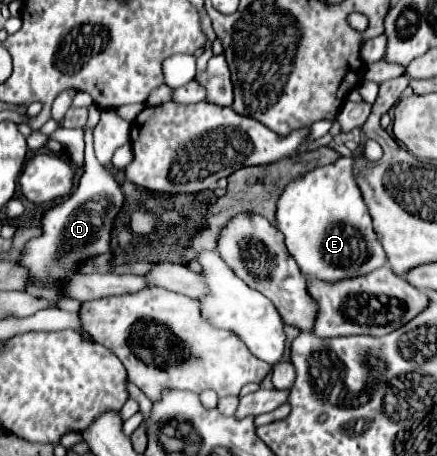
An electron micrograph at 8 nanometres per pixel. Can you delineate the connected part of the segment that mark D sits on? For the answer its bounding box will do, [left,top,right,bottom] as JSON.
[19,153,123,299]

